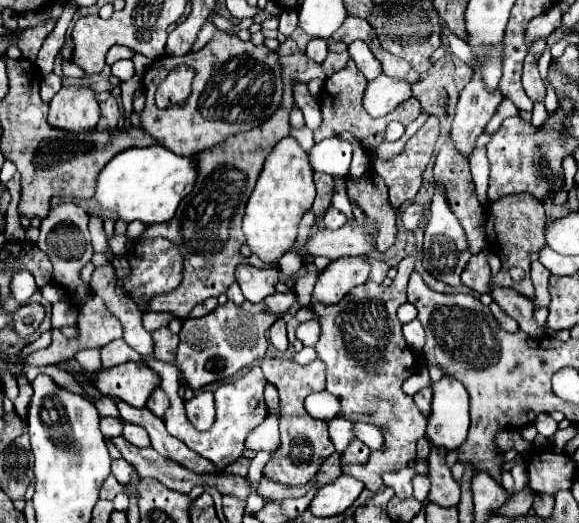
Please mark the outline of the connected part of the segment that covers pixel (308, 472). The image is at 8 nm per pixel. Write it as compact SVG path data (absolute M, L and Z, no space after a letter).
M266 356L260 362L260 368L264 370L264 376L268 382L272 382L278 388L280 394L280 406L282 406L282 416L280 416L280 434L282 434L282 446L278 452L272 456L272 460L264 466L264 476L282 482L286 486L304 486L308 480L316 476L320 470L322 462L334 452L334 446L328 438L328 426L322 420L314 420L306 414L304 410L304 398L318 388L324 388L324 362L314 360L306 366L296 364L294 360L286 358L270 358Z

